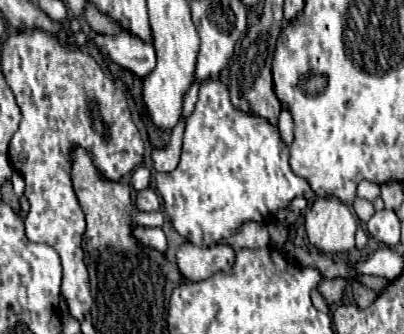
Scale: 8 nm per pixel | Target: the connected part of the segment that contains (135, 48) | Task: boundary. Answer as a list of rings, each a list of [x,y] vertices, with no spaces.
[[[118,32],[114,36],[96,34],[94,44],[102,56],[114,60],[116,64],[134,72],[140,78],[144,78],[144,74],[148,74],[148,70],[156,66],[154,46],[140,42],[140,38],[128,32]]]

